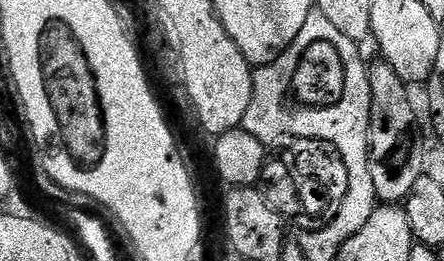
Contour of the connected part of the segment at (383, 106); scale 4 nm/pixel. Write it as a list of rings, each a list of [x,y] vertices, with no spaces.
[[[378,62],[370,68],[370,85],[372,86],[372,114],[370,115],[370,165],[372,166],[372,183],[376,185],[376,194],[382,204],[401,205],[412,194],[416,178],[423,175],[424,154],[415,127],[416,117],[412,114],[408,102],[406,84],[385,62]]]

